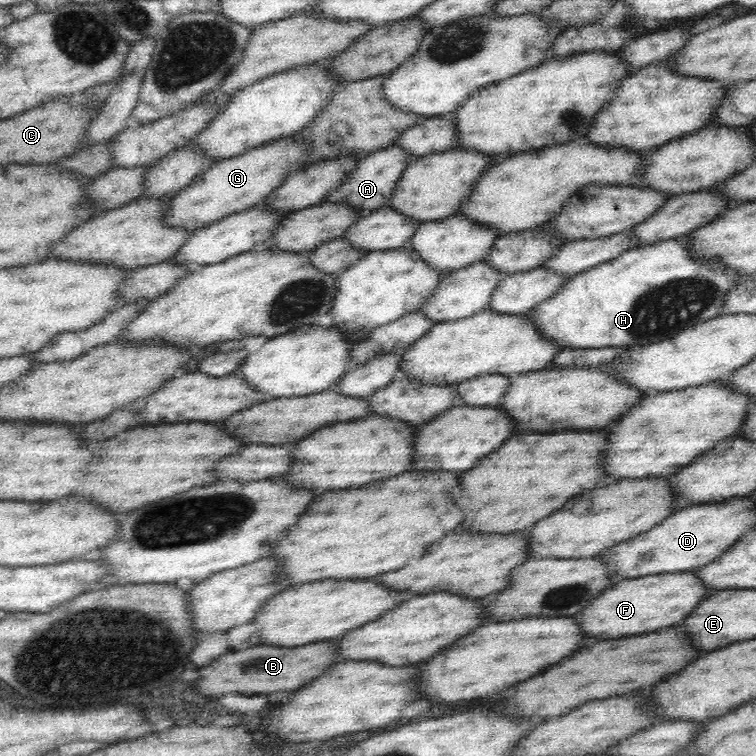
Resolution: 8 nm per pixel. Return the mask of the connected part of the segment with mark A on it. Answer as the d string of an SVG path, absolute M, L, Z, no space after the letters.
M396 145L367 155L358 162L356 168L352 168L346 174L346 180L338 188L328 192L320 203L348 203L348 205L352 205L360 213L360 216L366 217L373 211L388 205L394 190L396 190L398 180L402 178L404 170L410 166L414 159L414 156Z

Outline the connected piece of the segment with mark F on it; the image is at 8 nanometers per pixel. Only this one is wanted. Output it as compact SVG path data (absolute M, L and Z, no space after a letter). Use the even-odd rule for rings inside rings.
M696 570L626 579L608 589L596 596L590 606L576 616L586 634L602 636L606 640L654 632L672 624L680 624L704 598L716 592L700 581Z

